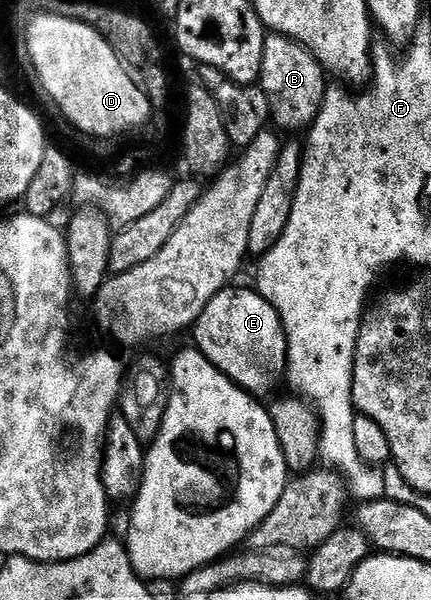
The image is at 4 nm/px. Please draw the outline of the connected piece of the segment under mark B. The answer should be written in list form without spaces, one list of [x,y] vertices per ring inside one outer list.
[[[267,33],[260,85],[262,91],[270,97],[272,122],[279,131],[305,131],[313,127],[319,112],[322,111],[322,102],[326,98],[326,78],[328,79],[327,71],[323,70],[311,50],[301,46],[296,39],[286,34]]]

